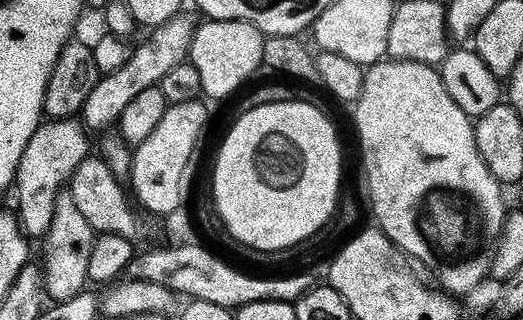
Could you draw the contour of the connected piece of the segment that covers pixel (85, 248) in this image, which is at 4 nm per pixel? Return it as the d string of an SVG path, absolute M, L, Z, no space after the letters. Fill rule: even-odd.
M63 191L55 203L55 215L51 217L51 227L46 231L45 244L45 296L56 303L71 299L86 288L89 276L87 263L91 263L91 247L95 236L95 225L90 217L83 215L75 207L75 199L68 191Z

